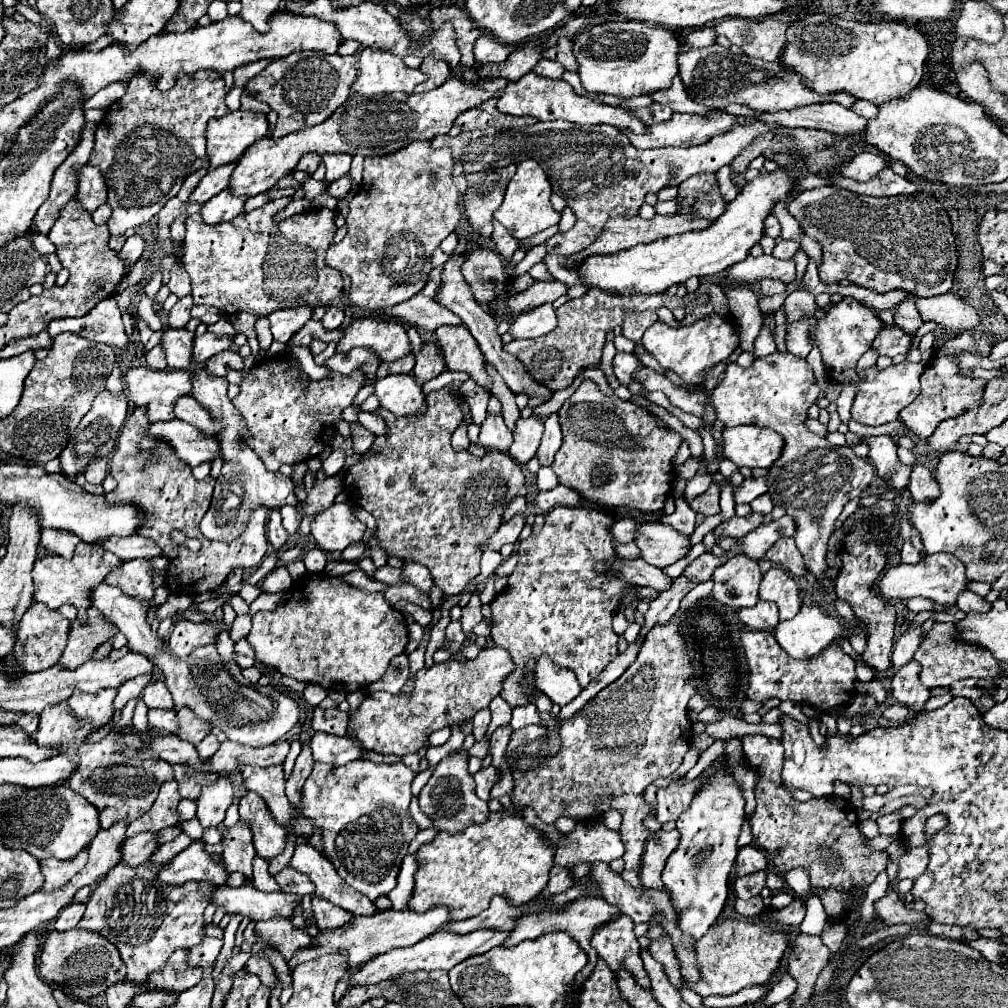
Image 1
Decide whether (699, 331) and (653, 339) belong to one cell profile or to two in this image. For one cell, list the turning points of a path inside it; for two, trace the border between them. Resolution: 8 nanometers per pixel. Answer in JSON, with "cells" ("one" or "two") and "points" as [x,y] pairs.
{"cells":"one","points":[[679,349]]}

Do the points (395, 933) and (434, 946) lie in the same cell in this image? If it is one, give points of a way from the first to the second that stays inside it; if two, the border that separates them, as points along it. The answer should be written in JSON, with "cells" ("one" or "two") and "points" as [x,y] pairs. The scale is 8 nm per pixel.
{"cells":"two","points":[[361,965],[380,954],[385,954],[388,950],[417,945],[424,938],[430,937],[437,931],[441,931]]}

